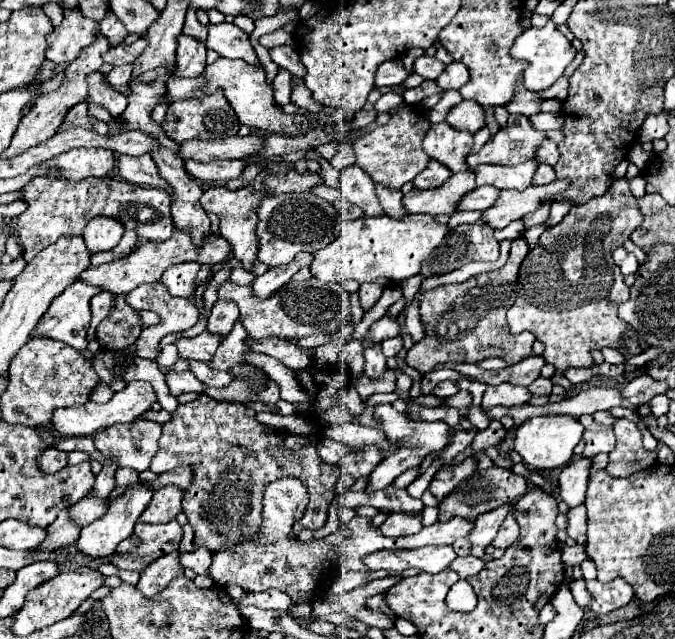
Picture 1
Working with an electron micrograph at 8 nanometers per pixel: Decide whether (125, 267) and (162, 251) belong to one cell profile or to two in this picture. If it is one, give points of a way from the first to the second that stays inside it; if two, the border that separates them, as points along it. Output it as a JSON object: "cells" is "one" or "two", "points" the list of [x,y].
{"cells":"one","points":[[144,258]]}

